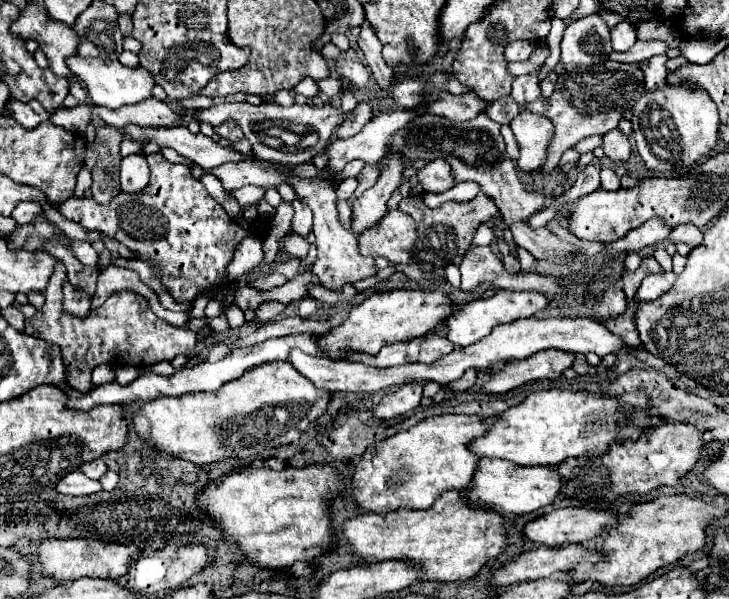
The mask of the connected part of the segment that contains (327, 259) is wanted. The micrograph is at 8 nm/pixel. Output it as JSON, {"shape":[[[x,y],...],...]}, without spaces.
{"shape":[[[298,184],[294,186],[294,192],[300,200],[308,202],[308,206],[314,212],[314,236],[316,236],[316,246],[318,246],[318,258],[312,266],[312,274],[320,278],[320,282],[326,288],[342,288],[346,282],[358,282],[366,280],[378,274],[378,266],[372,258],[360,256],[356,248],[356,236],[350,234],[348,230],[342,228],[338,220],[338,210],[336,210],[336,190],[328,188],[328,184]]]}

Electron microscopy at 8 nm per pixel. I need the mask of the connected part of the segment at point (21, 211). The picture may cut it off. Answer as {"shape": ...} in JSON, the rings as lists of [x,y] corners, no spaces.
{"shape":[[[20,202],[12,212],[12,218],[18,224],[30,224],[40,216],[42,216],[42,208],[36,202]]]}

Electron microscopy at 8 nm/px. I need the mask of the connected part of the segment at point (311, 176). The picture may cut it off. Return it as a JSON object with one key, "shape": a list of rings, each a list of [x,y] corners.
{"shape":[[[242,160],[242,162],[226,162],[218,168],[210,170],[214,176],[220,178],[226,190],[236,190],[248,184],[262,186],[262,188],[278,188],[292,178],[302,180],[326,180],[332,188],[338,186],[338,172],[330,168],[320,170],[312,162],[304,164],[276,164],[270,160]]]}

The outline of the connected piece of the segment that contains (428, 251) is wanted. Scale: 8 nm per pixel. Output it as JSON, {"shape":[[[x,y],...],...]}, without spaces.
{"shape":[[[480,192],[474,200],[470,202],[445,202],[442,206],[438,206],[436,210],[428,208],[422,200],[418,198],[402,198],[398,210],[410,214],[416,220],[416,228],[418,228],[418,240],[416,240],[416,260],[424,260],[424,262],[432,262],[436,266],[448,266],[448,264],[460,264],[464,250],[468,248],[468,244],[474,238],[474,232],[480,224],[490,222],[496,214],[498,214],[498,206],[494,204],[494,200],[490,196],[486,196],[484,192]]]}

